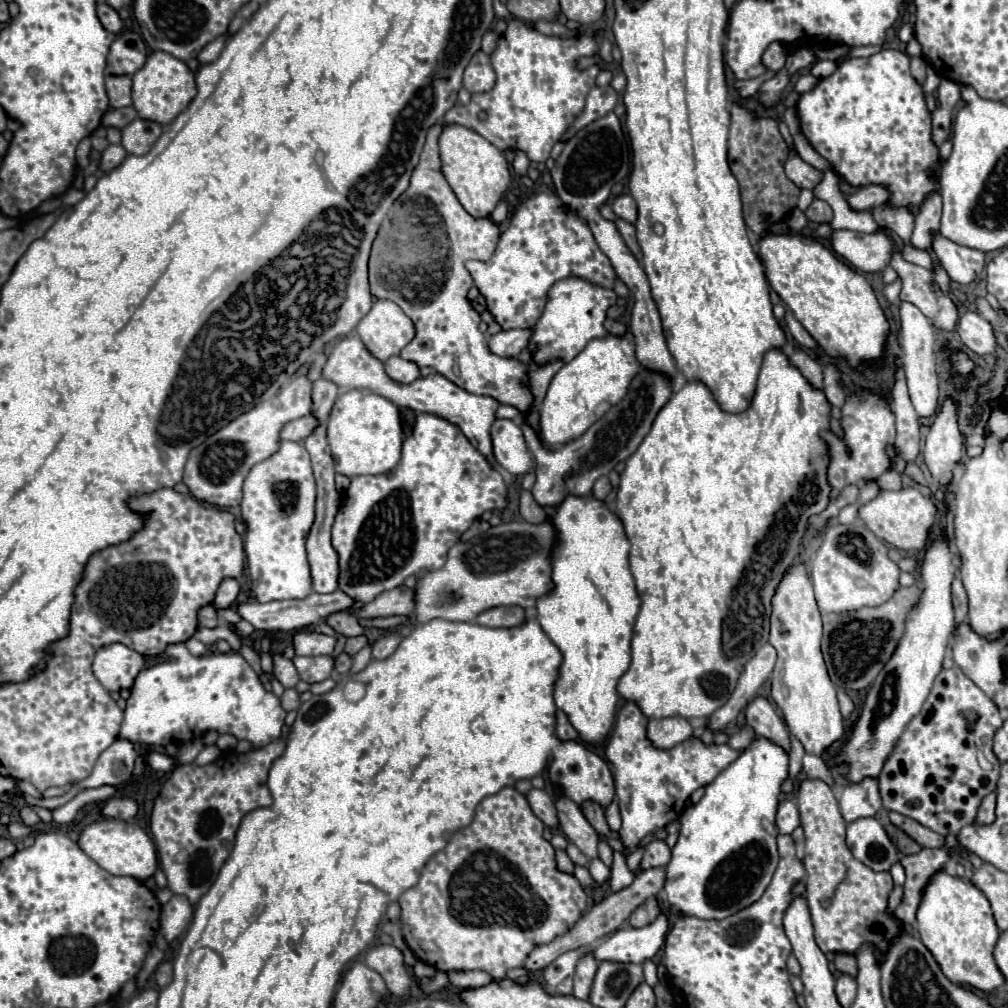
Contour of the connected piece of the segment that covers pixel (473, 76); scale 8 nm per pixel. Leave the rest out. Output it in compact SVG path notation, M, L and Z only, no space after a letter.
M480 49L468 63L466 71L464 71L464 87L470 93L484 93L490 91L494 87L496 81L496 73L492 71L490 59L488 55Z

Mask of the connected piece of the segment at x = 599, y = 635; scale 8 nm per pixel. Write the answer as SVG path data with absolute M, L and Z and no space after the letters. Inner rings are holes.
M566 497L558 507L552 523L558 531L558 547L552 555L552 581L554 591L548 597L536 601L538 623L542 631L552 639L552 643L562 651L564 661L560 667L560 677L556 681L554 699L560 711L568 715L572 727L576 727L582 741L600 747L608 737L614 715L616 715L616 683L626 673L630 665L630 641L636 615L640 611L640 599L634 585L634 577L628 565L630 543L624 535L620 519L606 509L606 505L594 497Z

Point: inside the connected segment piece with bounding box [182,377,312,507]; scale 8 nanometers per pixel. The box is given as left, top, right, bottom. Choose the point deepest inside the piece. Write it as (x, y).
(215, 471)

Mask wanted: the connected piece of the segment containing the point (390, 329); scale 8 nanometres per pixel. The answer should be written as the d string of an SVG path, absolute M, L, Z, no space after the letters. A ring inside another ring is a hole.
M378 299L358 323L356 333L378 361L386 361L414 339L414 325L396 303Z

